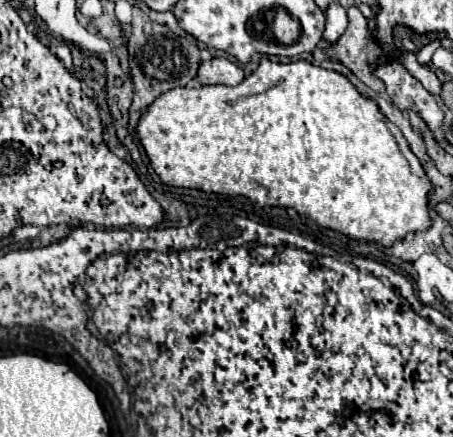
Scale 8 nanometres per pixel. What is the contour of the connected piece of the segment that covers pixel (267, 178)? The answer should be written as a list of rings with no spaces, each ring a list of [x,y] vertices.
[[[267,57],[261,59],[259,67],[245,77],[239,85],[191,85],[191,87],[177,87],[171,91],[161,93],[141,115],[135,133],[139,137],[139,143],[143,145],[151,167],[161,177],[165,185],[173,187],[189,187],[189,189],[201,189],[207,193],[223,193],[223,195],[241,195],[251,199],[257,205],[271,205],[271,207],[293,207],[297,213],[313,219],[319,227],[339,231],[351,239],[363,239],[363,241],[375,241],[383,247],[391,247],[397,239],[403,239],[407,233],[425,231],[431,225],[431,219],[427,215],[427,193],[431,191],[431,183],[419,163],[419,159],[411,153],[405,137],[401,135],[399,127],[389,123],[385,115],[381,115],[377,103],[373,99],[365,99],[345,75],[329,69],[315,67],[307,61],[293,61],[293,63],[275,63]]]

